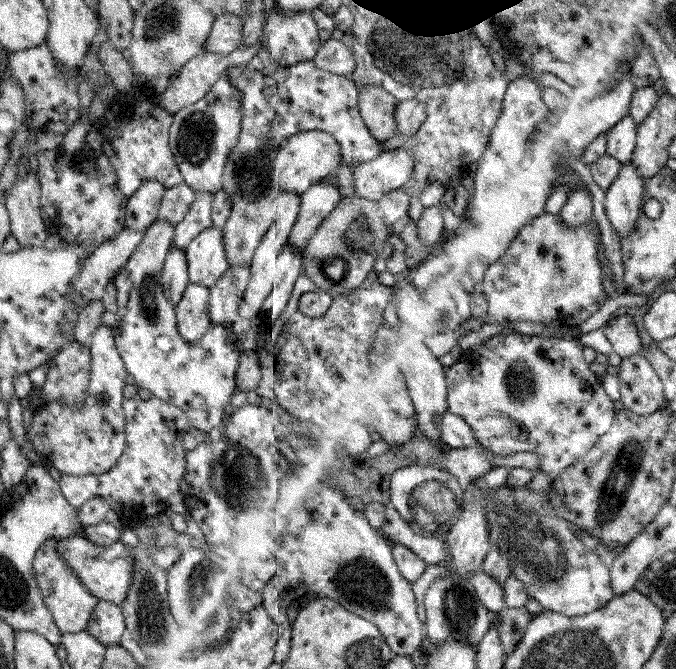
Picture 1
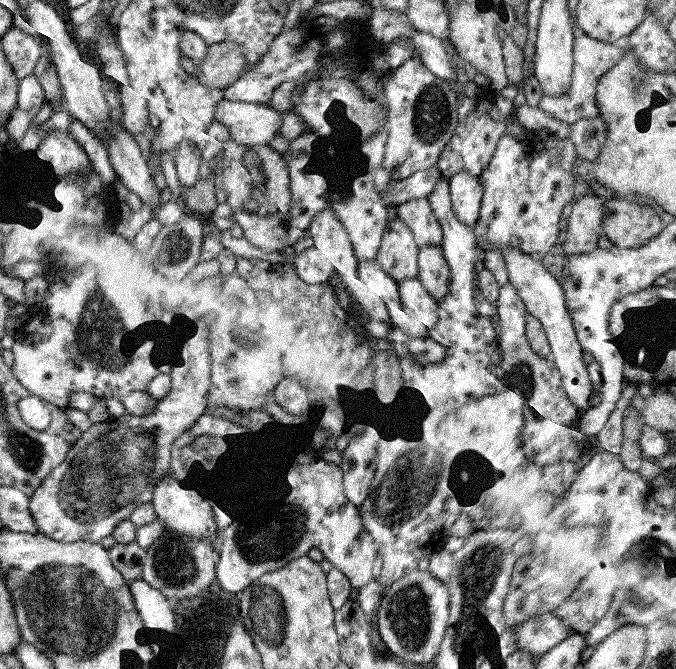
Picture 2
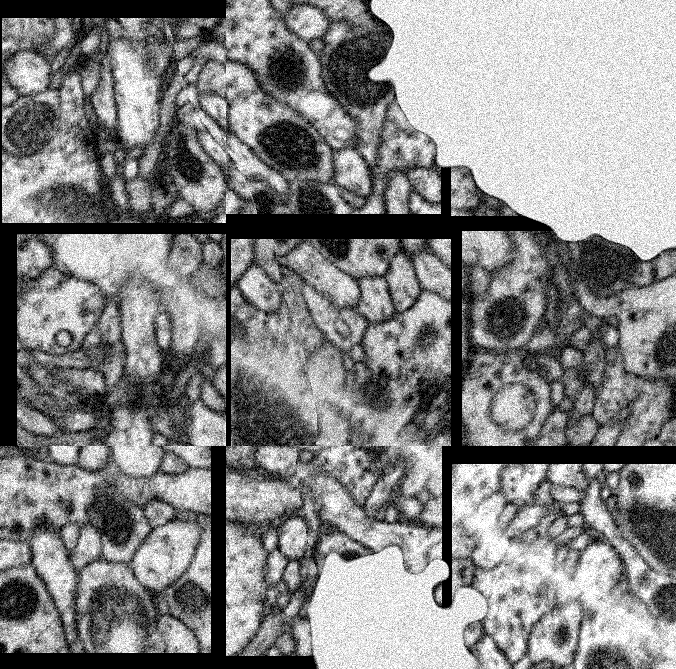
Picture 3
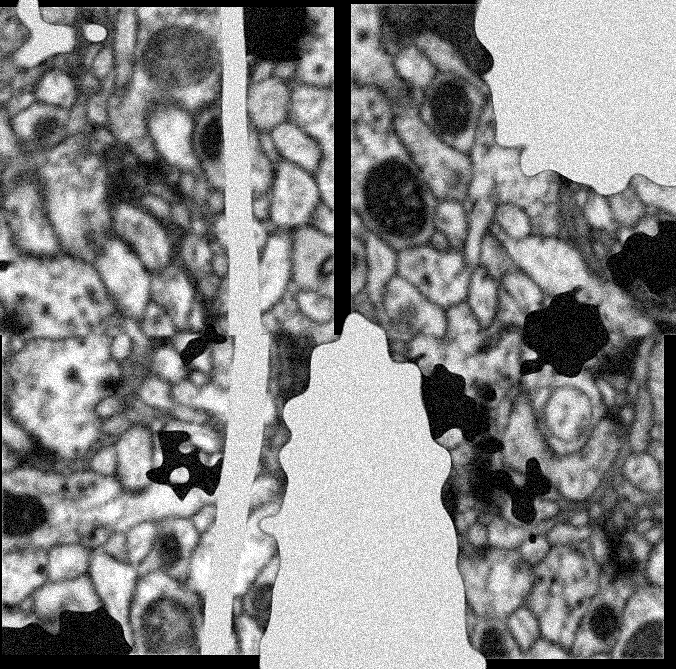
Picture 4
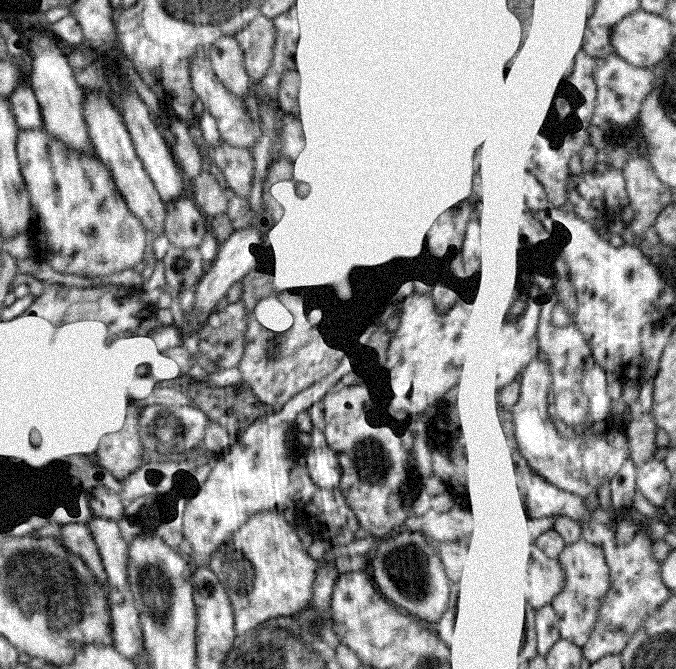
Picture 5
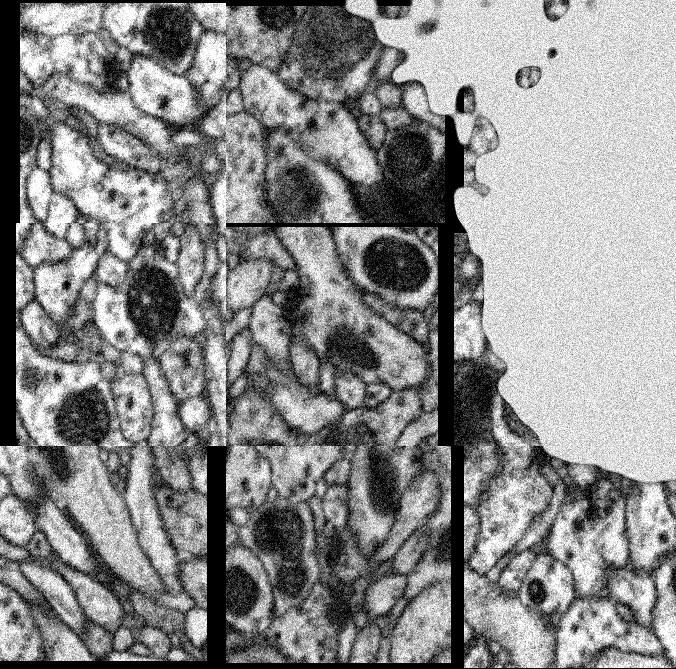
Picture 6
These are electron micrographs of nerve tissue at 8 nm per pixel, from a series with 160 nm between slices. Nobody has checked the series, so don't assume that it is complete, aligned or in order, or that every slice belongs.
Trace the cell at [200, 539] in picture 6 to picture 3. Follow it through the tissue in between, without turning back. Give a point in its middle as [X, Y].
[216, 78]

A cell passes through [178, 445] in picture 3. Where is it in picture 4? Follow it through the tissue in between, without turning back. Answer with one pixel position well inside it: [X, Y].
[203, 436]

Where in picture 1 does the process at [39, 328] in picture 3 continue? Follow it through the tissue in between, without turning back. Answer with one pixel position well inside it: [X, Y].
[551, 276]

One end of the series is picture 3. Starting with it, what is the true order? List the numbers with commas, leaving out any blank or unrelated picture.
3, 4, 5, 1, 2, 6

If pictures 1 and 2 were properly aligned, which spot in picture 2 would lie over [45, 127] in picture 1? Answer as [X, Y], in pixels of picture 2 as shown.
[574, 115]

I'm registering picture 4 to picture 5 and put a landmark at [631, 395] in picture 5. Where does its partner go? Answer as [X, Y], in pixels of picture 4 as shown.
[618, 394]

